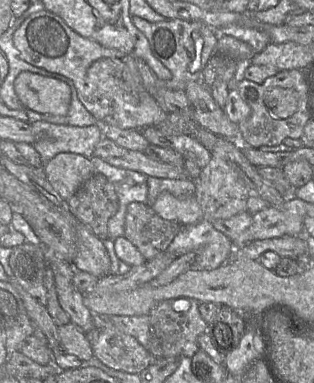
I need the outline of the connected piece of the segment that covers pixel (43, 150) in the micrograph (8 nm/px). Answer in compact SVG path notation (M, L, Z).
M42 120L28 123L37 137L32 146L40 155L43 165L58 153L69 152L91 157L93 155L95 145L103 137L100 127L96 124L89 126L76 126L57 124Z

